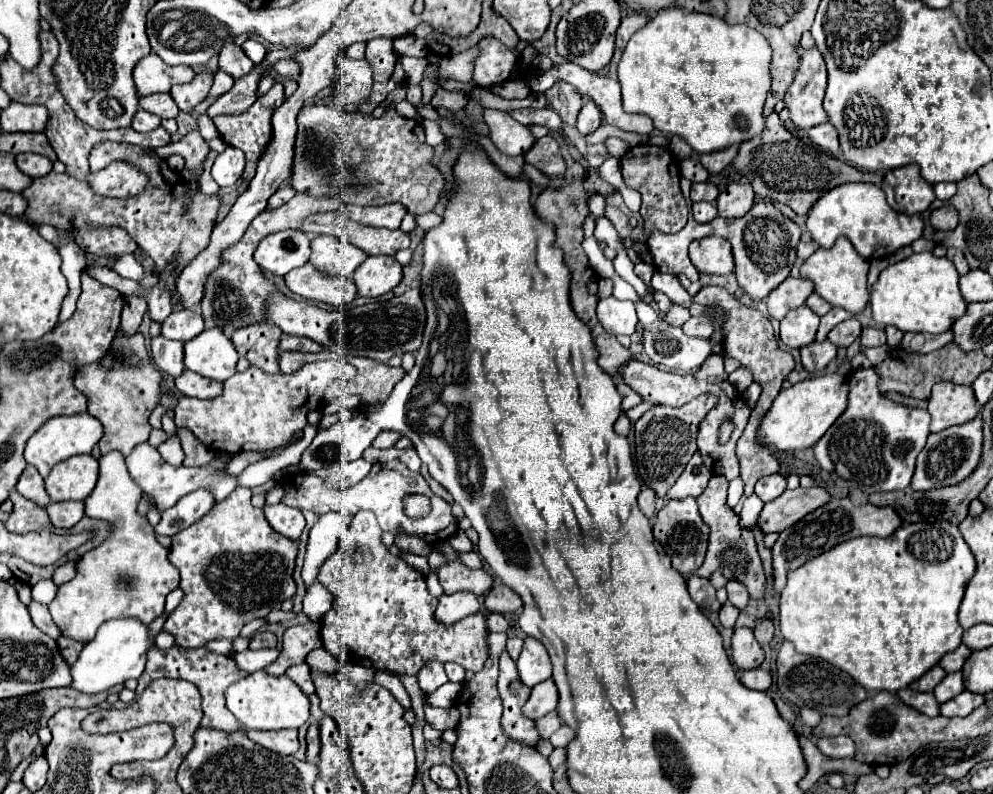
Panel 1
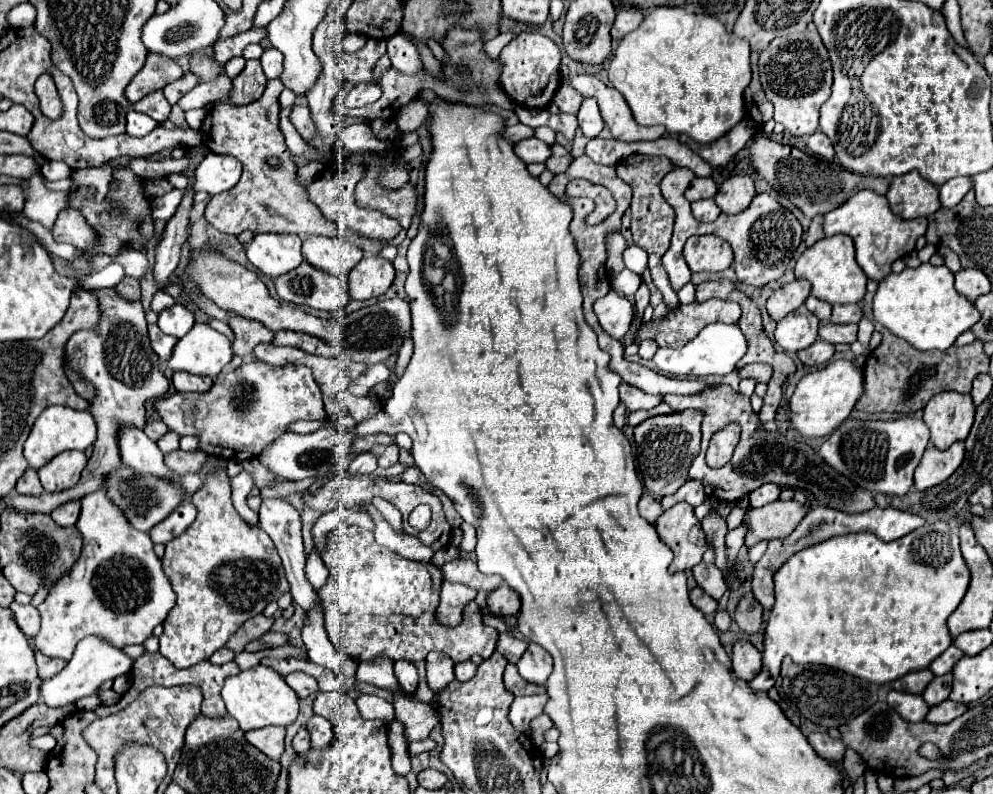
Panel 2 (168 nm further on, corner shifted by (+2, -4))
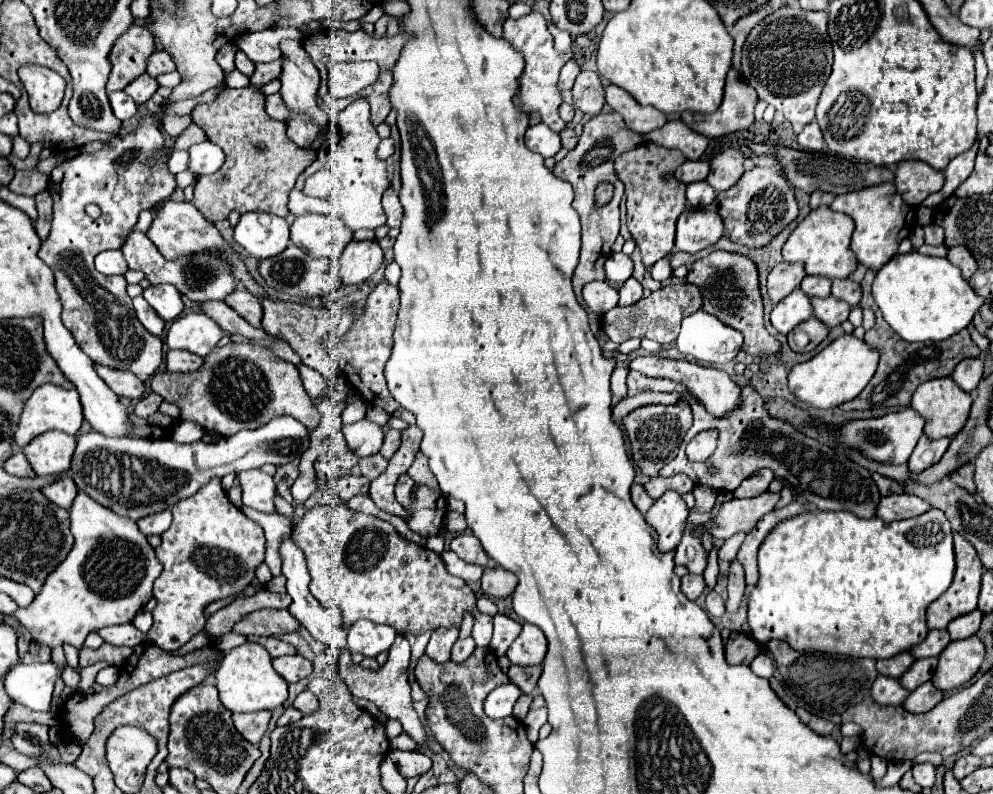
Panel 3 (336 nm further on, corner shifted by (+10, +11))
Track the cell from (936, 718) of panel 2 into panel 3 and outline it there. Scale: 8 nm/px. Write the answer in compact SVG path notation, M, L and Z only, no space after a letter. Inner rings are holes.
M929 682L929 684L923 684L921 688L913 690L909 694L909 700L905 700L903 708L913 714L923 714L923 712L929 712L931 708L935 708L941 700L943 700L943 692L939 688L935 688L933 682Z

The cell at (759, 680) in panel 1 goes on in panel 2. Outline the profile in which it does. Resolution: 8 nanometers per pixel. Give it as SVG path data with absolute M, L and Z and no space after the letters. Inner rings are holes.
M927 523L927 525L919 527L917 531L911 531L909 535L905 535L897 541L889 541L889 543L877 539L873 533L853 533L853 535L841 535L837 539L827 539L825 543L807 547L805 551L797 551L797 555L793 555L793 559L785 561L775 571L773 583L775 583L775 605L769 613L765 635L763 635L763 666L761 673L749 683L755 691L769 691L775 685L785 655L789 655L795 663L819 663L819 665L827 665L827 667L837 667L849 675L855 675L855 677L861 677L865 681L883 685L883 683L901 679L903 675L907 675L911 671L927 669L951 645L951 635L947 631L947 617L955 611L955 607L961 603L961 599L967 591L969 569L967 569L967 565L961 557L961 551L959 551L957 531L949 523L933 523L933 525Z

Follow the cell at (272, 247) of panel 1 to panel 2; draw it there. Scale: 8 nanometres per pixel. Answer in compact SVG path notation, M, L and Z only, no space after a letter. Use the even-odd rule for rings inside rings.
M257 233L245 247L245 253L261 273L273 279L303 261L301 239L291 233Z

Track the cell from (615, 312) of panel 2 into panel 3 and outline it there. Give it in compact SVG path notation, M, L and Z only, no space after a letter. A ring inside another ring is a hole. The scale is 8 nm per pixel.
M589 282L583 286L583 300L585 304L603 316L609 312L609 308L615 308L619 302L619 292L609 284L609 282Z

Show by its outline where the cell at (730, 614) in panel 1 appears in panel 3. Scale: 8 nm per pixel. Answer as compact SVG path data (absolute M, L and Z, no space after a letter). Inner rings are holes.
M713 590L707 594L707 612L711 616L723 616L725 614L725 600Z

